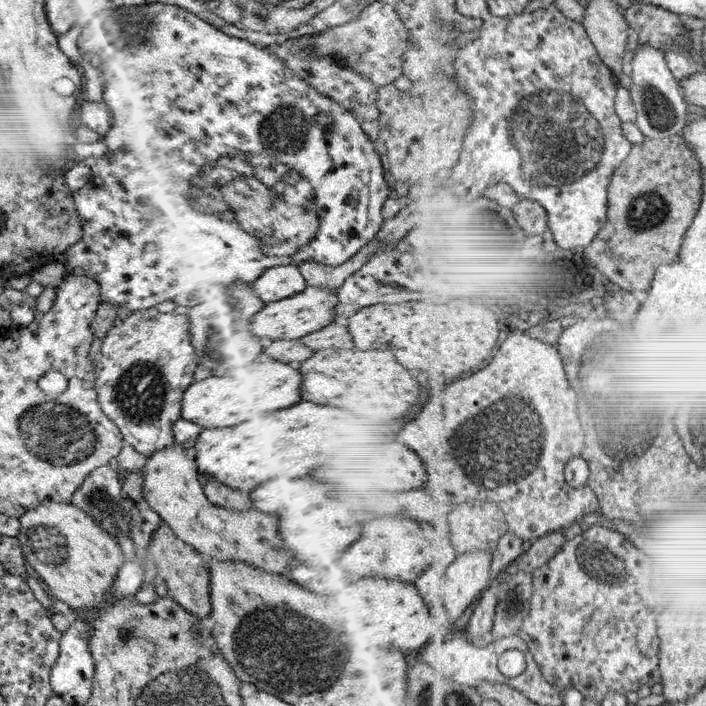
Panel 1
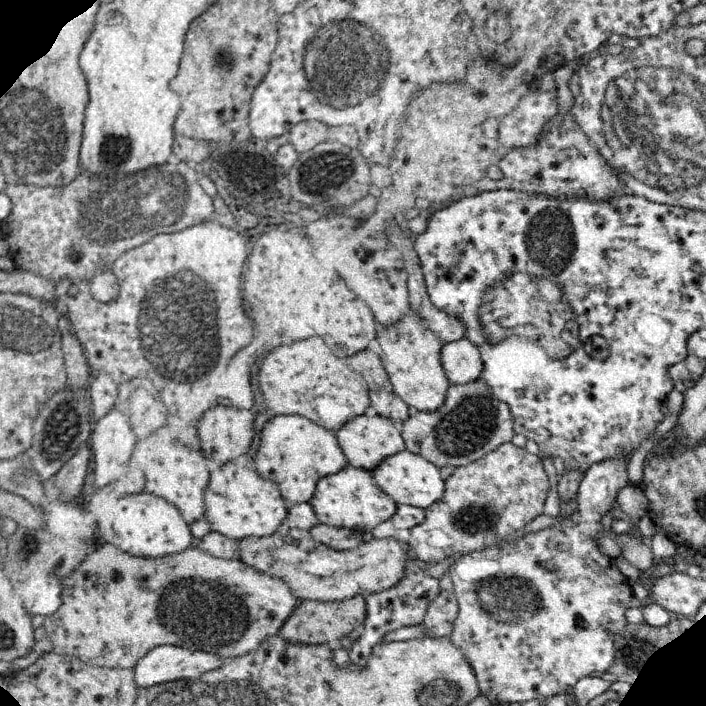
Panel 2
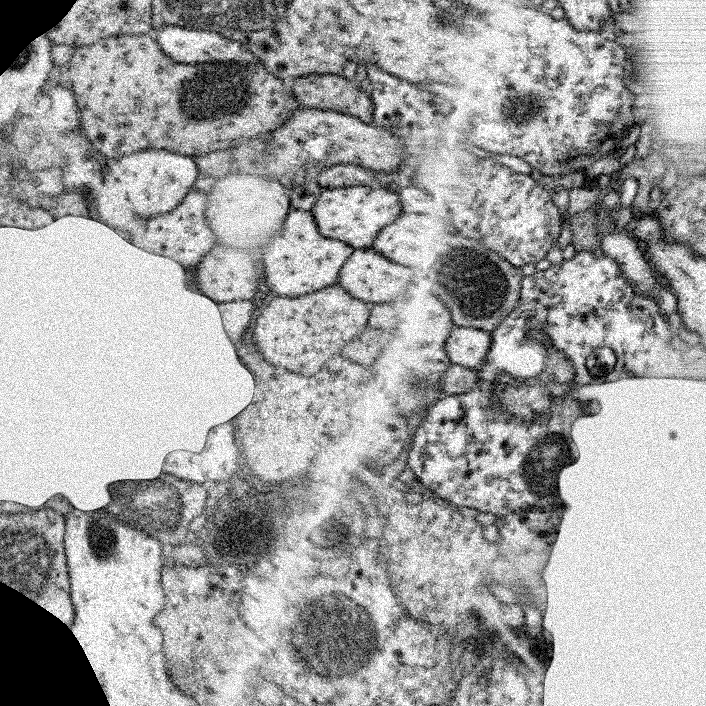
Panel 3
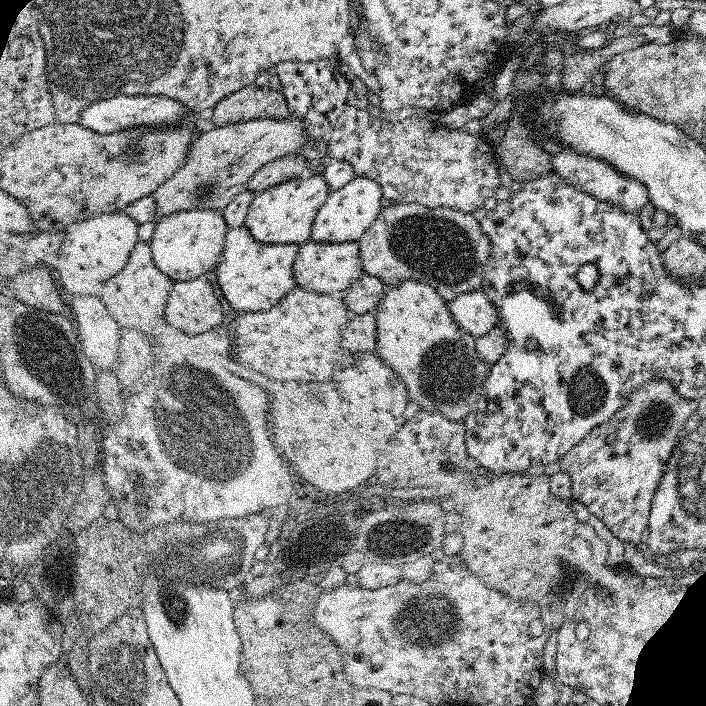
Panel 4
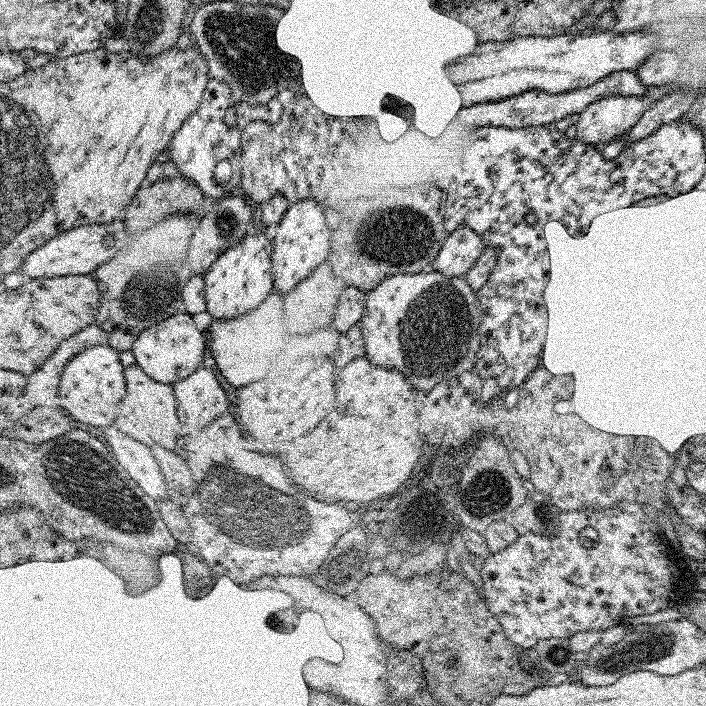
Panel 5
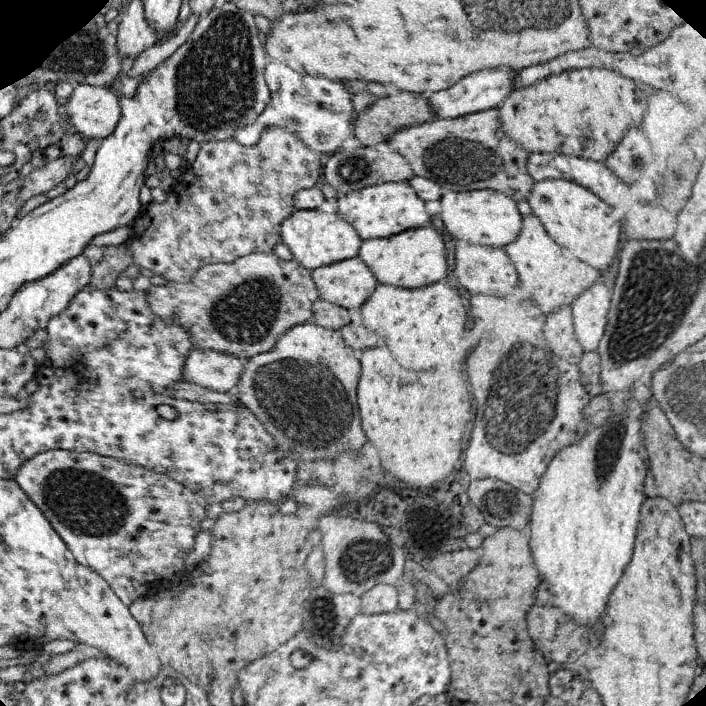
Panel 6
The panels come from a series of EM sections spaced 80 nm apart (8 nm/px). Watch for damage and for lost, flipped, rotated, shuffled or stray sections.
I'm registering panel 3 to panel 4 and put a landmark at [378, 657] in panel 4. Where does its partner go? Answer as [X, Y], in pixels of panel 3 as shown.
[281, 653]

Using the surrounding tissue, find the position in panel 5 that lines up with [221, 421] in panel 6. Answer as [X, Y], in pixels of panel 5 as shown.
[503, 287]

